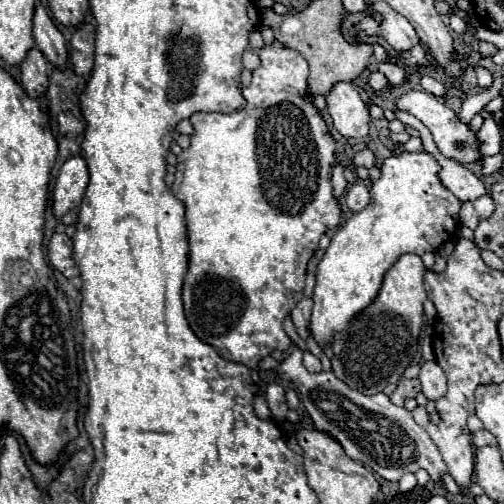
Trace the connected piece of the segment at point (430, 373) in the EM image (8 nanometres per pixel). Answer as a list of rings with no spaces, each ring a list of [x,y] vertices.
[[[435,360],[423,362],[421,372],[419,372],[419,382],[421,382],[423,394],[429,400],[439,400],[447,392],[447,378]]]

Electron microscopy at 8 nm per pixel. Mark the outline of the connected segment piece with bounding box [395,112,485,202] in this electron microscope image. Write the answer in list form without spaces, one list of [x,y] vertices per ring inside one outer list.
[[[395,112],[395,116],[403,124],[407,124],[407,126],[411,126],[411,128],[415,128],[419,132],[419,136],[423,140],[423,148],[439,162],[439,166],[441,166],[439,178],[441,178],[441,184],[449,192],[453,192],[463,202],[465,200],[477,200],[477,198],[481,198],[485,194],[485,184],[471,170],[467,170],[463,164],[459,164],[459,162],[451,160],[451,158],[445,158],[439,152],[437,144],[433,142],[431,132],[417,118],[413,118],[411,114],[405,114],[405,112]]]

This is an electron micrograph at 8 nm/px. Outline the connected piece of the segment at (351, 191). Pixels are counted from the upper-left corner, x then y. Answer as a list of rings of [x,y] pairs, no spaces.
[[[355,182],[345,190],[345,202],[351,212],[359,212],[369,204],[369,190],[363,182]]]

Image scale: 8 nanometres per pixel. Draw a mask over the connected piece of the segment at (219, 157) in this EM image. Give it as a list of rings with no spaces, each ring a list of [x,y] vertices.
[[[273,42],[273,44],[269,44],[269,46],[263,46],[259,52],[259,58],[261,58],[261,66],[257,68],[257,70],[253,70],[253,80],[251,80],[251,84],[247,86],[247,88],[243,88],[243,94],[245,94],[245,100],[247,100],[247,104],[245,104],[245,108],[241,108],[241,110],[237,110],[235,114],[221,114],[221,112],[217,112],[217,114],[213,114],[213,112],[195,112],[189,120],[191,120],[191,124],[193,124],[193,134],[191,134],[191,146],[187,148],[187,150],[183,150],[179,156],[177,156],[177,172],[175,172],[175,182],[173,182],[173,186],[171,186],[171,190],[173,190],[173,194],[177,196],[177,198],[181,198],[181,202],[185,202],[185,218],[187,218],[187,240],[189,240],[189,272],[187,272],[187,276],[185,276],[185,284],[183,284],[183,304],[185,304],[185,316],[187,316],[187,320],[189,320],[189,324],[191,324],[191,328],[193,328],[193,332],[203,340],[203,342],[207,342],[207,344],[211,344],[211,346],[215,346],[215,348],[219,348],[219,350],[223,350],[223,358],[227,358],[227,360],[233,360],[233,362],[241,362],[241,364],[245,364],[245,366],[249,366],[249,368],[257,368],[257,364],[259,364],[259,360],[261,358],[265,358],[265,356],[269,356],[273,350],[287,350],[289,346],[291,346],[291,338],[285,334],[285,330],[283,330],[283,320],[291,314],[291,310],[295,308],[295,304],[297,304],[297,294],[299,294],[299,300],[303,298],[303,286],[305,286],[305,266],[307,266],[307,262],[309,262],[309,258],[313,256],[313,252],[317,250],[317,244],[319,244],[319,238],[327,232],[327,230],[333,230],[333,228],[337,228],[339,224],[341,224],[341,208],[339,208],[339,202],[337,202],[337,198],[333,196],[333,184],[331,184],[331,170],[333,170],[333,166],[335,166],[335,140],[333,140],[333,136],[331,136],[331,132],[329,132],[329,128],[327,128],[327,122],[325,122],[325,118],[321,116],[321,112],[313,106],[313,96],[307,92],[307,78],[309,78],[309,64],[307,64],[307,60],[297,52],[297,50],[291,50],[291,48],[285,48],[281,42]]]

